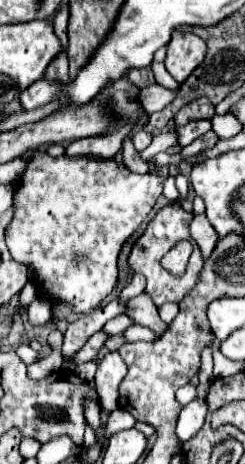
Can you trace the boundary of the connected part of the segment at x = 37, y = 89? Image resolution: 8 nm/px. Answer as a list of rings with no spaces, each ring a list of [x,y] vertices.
[[[42,78],[20,92],[20,104],[24,110],[32,110],[54,100],[58,94],[60,94],[60,88],[54,82],[48,82],[46,78]]]

